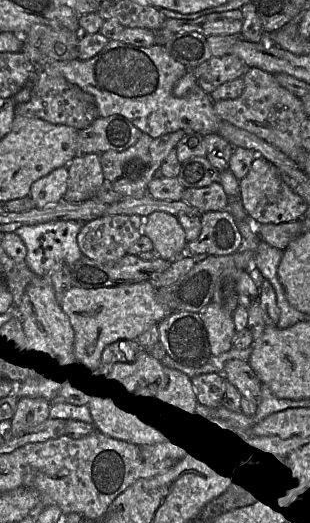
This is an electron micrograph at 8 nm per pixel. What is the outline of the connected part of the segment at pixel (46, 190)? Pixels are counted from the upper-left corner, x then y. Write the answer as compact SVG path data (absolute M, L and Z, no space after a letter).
M67 166L59 167L32 183L29 196L36 208L43 208L63 199L68 183Z

